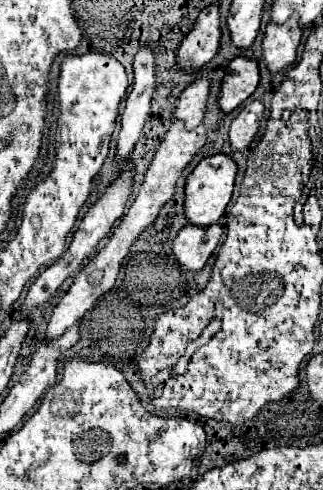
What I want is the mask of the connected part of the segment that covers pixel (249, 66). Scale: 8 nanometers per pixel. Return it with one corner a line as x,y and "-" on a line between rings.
244,56
234,58
222,82
222,92
218,98
220,108
224,112
232,112
234,108
238,108
256,90
258,82
260,82
258,62
254,58

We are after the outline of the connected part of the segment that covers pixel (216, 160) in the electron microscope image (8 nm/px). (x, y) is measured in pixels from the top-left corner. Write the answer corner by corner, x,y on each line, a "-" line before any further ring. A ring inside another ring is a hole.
214,154
204,158
186,180
186,200
184,200
186,220
196,226
218,222
218,218
224,214
232,198
234,178
236,178
236,162
228,154

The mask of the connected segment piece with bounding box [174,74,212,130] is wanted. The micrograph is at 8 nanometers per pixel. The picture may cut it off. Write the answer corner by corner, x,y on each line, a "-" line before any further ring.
202,74
192,84
188,84
188,88
178,98
174,118
184,120
188,130
194,130
196,126
200,126
200,122
206,114
206,100
210,94
210,84
212,84
212,80
208,78
208,74

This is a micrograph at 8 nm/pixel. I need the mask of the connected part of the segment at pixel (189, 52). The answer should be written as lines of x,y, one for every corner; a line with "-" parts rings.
210,4
198,14
194,28
182,40
182,46
176,52
182,70
196,72
208,64
218,52
220,36
220,4

